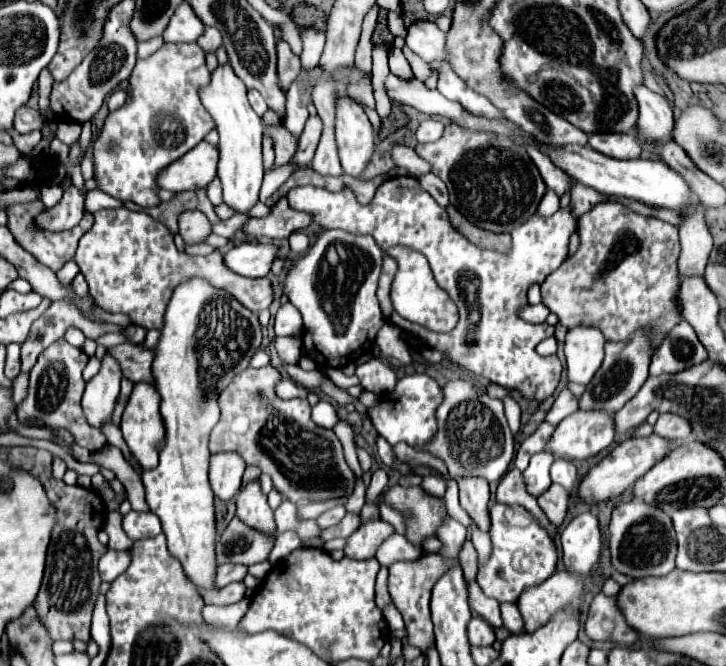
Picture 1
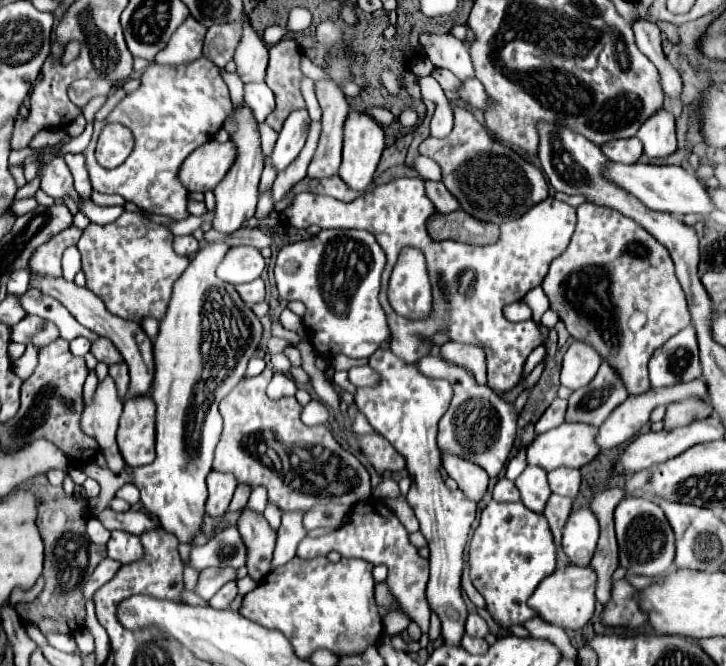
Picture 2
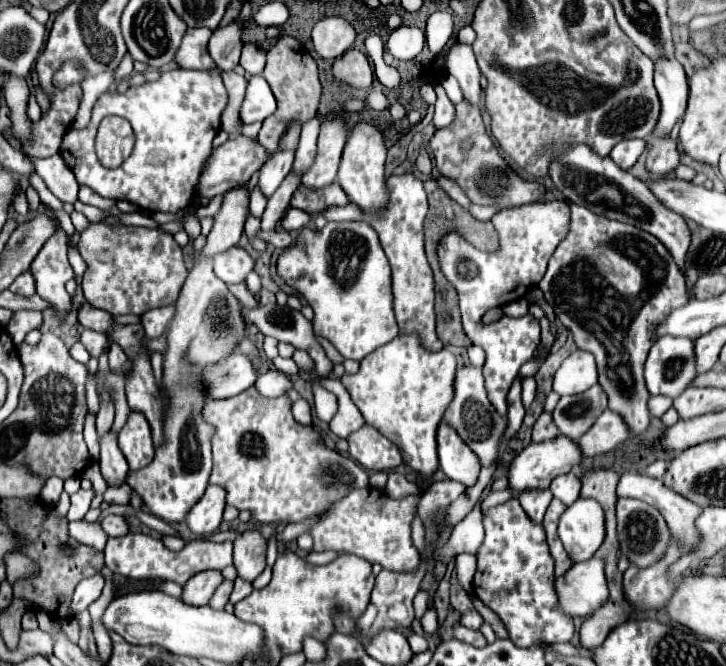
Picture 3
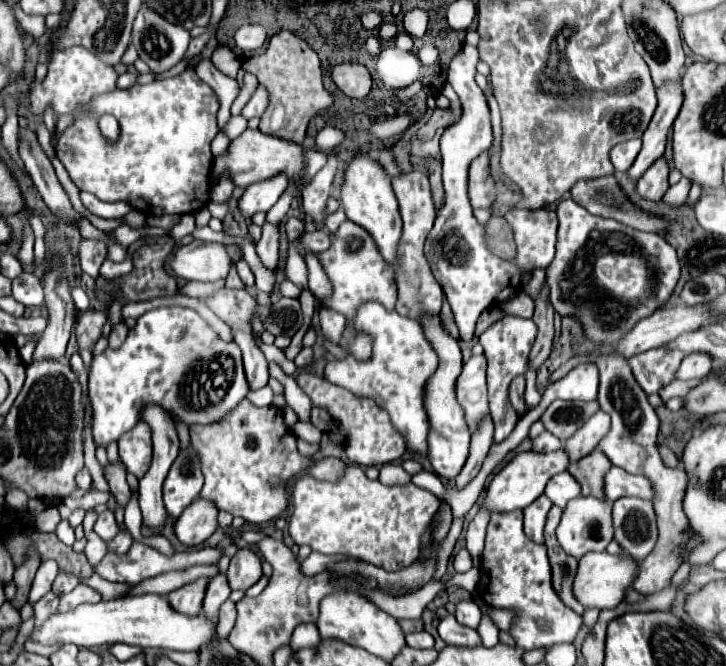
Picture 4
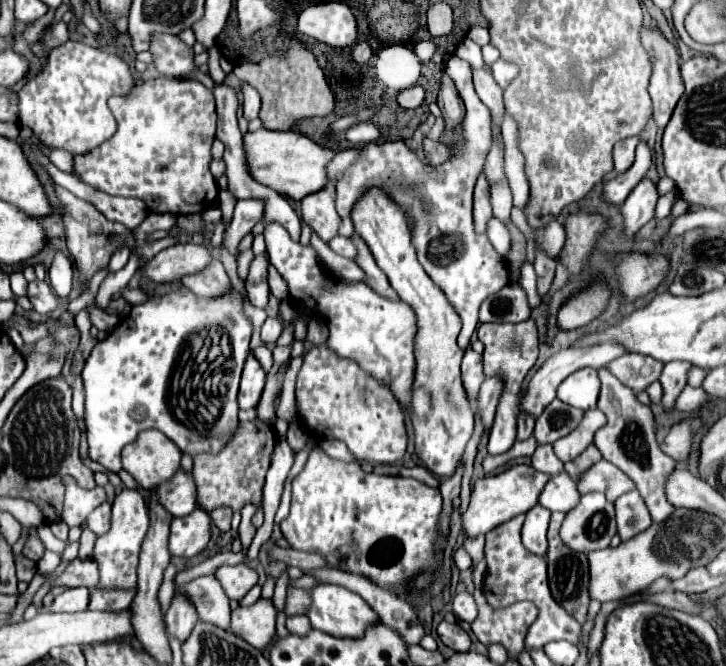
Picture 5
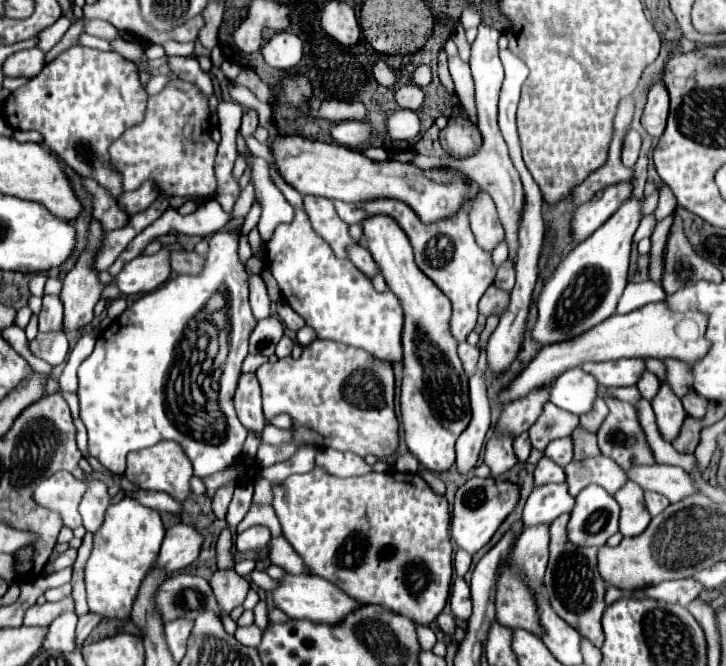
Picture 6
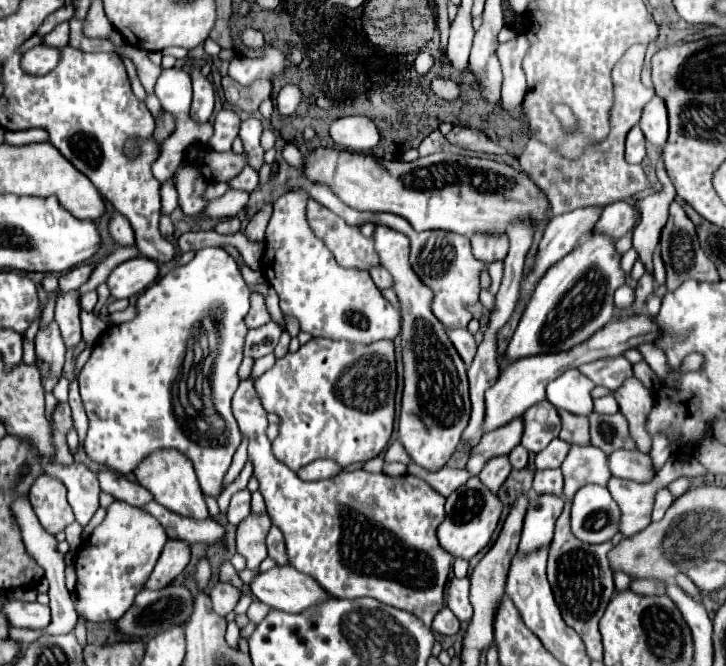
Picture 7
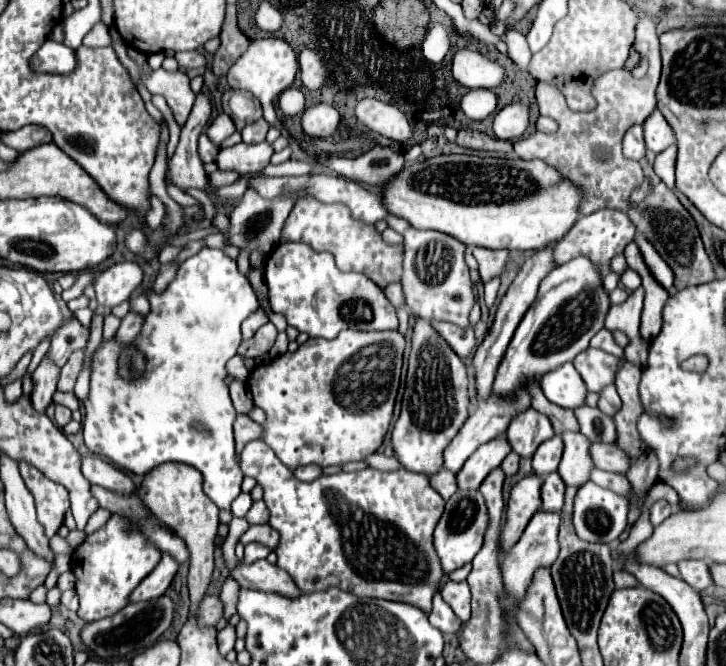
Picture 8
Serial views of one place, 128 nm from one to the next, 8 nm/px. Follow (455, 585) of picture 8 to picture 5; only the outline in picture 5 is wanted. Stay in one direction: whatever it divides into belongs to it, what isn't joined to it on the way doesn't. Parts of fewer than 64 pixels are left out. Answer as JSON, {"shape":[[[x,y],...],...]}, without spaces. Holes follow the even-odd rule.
{"shape":[[[460,592],[454,596],[452,600],[452,610],[454,614],[464,620],[464,622],[474,622],[476,616],[478,616],[478,610],[476,610],[476,602],[472,598],[472,594],[468,592]]]}

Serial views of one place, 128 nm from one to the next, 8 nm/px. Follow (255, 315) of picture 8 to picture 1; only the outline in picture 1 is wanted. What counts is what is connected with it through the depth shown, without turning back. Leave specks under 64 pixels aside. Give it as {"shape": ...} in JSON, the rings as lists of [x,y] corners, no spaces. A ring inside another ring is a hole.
{"shape":[[[310,116],[306,120],[306,126],[300,134],[300,142],[298,142],[298,152],[294,156],[292,162],[298,162],[302,166],[308,166],[314,152],[316,152],[316,146],[318,146],[318,140],[320,140],[320,134],[322,134],[322,120],[318,116]]]}

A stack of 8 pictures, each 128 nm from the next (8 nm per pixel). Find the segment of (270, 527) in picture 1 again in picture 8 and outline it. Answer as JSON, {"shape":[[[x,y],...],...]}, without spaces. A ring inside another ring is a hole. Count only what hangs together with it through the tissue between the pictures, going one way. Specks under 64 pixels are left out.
{"shape":[[[206,596],[204,602],[200,604],[200,624],[204,626],[212,626],[222,618],[224,612],[224,604],[220,600],[220,596]]]}

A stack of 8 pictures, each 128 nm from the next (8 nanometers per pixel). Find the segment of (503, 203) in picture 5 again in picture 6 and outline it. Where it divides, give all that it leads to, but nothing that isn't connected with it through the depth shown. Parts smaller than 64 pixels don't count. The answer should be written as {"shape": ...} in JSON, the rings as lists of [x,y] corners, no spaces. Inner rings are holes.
{"shape":[[[508,258],[498,268],[496,276],[500,276],[500,288],[510,292],[516,281],[515,262]]]}

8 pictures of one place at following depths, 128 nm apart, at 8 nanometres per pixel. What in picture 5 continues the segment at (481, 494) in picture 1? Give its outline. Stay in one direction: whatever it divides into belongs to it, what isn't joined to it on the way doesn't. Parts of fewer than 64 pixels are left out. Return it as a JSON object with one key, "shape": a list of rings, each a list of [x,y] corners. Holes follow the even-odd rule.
{"shape":[[[368,188],[364,196],[358,198],[358,202],[352,208],[352,222],[354,222],[356,234],[362,236],[368,248],[372,250],[376,264],[388,276],[392,288],[416,312],[418,334],[416,334],[414,382],[418,382],[418,386],[430,392],[432,410],[442,420],[450,436],[450,448],[442,448],[442,452],[432,452],[432,450],[422,452],[420,448],[416,448],[416,454],[430,472],[438,476],[452,476],[474,432],[474,412],[470,408],[470,402],[466,398],[466,392],[460,380],[460,362],[464,356],[464,350],[458,348],[458,342],[456,342],[460,332],[460,318],[456,316],[454,308],[448,304],[444,292],[432,282],[432,278],[424,272],[424,268],[416,260],[416,250],[410,242],[410,228],[404,220],[404,212],[402,208],[398,208],[396,202],[390,200],[384,188]]]}

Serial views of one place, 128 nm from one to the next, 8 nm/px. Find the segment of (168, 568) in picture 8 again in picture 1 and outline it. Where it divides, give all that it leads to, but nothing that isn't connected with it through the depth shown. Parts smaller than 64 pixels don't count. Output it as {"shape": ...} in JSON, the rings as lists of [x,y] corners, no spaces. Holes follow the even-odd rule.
{"shape":[[[218,452],[210,458],[210,484],[214,496],[222,502],[228,502],[236,496],[242,486],[244,460],[236,452]]]}

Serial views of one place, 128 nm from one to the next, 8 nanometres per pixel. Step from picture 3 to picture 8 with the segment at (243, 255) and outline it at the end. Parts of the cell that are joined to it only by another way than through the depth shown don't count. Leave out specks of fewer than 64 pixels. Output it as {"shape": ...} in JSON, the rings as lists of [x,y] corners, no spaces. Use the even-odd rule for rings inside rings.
{"shape":[[[120,262],[110,266],[94,282],[98,304],[106,308],[118,306],[134,294],[134,290],[142,284],[142,278],[144,270],[138,262]]]}

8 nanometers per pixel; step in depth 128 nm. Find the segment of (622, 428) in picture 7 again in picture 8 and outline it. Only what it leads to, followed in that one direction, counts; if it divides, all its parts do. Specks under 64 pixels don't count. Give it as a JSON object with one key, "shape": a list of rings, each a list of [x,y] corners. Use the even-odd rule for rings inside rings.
{"shape":[[[580,406],[574,410],[580,432],[590,438],[590,442],[604,442],[604,444],[616,444],[616,424],[614,418],[600,412],[592,406]]]}

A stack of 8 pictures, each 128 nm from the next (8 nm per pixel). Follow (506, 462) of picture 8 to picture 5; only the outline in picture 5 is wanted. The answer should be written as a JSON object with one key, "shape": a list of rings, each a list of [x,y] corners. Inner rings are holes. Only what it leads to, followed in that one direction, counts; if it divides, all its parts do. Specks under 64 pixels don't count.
{"shape":[[[528,412],[518,414],[518,440],[526,440],[528,436],[532,436],[534,422],[536,422],[536,418],[532,414],[528,414]]]}

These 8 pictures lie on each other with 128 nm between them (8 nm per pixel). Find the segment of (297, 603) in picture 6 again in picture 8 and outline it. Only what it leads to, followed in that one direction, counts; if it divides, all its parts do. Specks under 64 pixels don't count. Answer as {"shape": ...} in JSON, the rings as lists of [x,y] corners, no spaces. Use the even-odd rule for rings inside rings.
{"shape":[[[258,560],[250,566],[246,566],[244,562],[238,562],[238,568],[230,576],[236,578],[242,588],[272,592],[286,598],[298,598],[302,594],[302,590],[296,586],[292,576],[280,566],[270,564],[268,560]]]}

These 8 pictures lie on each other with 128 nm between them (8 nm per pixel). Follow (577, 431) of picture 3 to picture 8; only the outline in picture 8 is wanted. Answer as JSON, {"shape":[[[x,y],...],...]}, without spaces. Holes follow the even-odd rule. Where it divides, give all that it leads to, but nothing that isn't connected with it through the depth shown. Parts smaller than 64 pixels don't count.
{"shape":[[[528,408],[510,422],[506,436],[514,452],[518,452],[522,458],[530,458],[544,440],[554,436],[554,428],[548,416]]]}

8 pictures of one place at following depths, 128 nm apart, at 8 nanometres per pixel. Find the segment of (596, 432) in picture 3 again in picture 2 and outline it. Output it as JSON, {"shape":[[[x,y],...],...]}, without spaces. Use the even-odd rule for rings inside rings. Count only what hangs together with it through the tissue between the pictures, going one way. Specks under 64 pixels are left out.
{"shape":[[[702,378],[692,380],[692,382],[674,384],[674,386],[666,386],[666,388],[652,388],[652,386],[650,386],[648,392],[638,394],[638,396],[630,396],[628,400],[624,400],[624,402],[608,416],[608,420],[600,426],[600,432],[598,432],[596,442],[600,444],[602,450],[608,450],[608,448],[612,448],[612,446],[618,446],[618,444],[630,440],[632,436],[636,436],[636,434],[642,430],[642,426],[648,422],[650,412],[652,412],[656,406],[660,406],[660,404],[668,406],[668,404],[672,404],[672,402],[680,402],[680,400],[686,400],[686,398],[692,398],[692,396],[696,396],[696,398],[700,398],[700,400],[706,400],[706,398],[708,398],[708,386],[706,386],[706,382],[704,382]]]}

